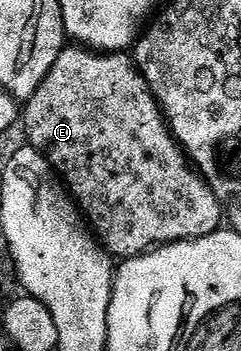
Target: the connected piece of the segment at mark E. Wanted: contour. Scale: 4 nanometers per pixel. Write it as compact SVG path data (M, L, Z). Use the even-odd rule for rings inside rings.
M66 47L56 59L52 71L40 83L40 87L30 100L25 102L20 113L20 125L26 128L26 137L29 148L42 154L51 169L58 174L63 185L66 186L71 197L74 198L83 218L88 222L89 228L98 238L103 249L114 259L129 259L140 257L149 253L155 247L161 247L176 241L195 241L197 237L207 237L219 232L224 225L224 205L219 197L212 191L212 187L198 173L198 170L190 164L187 156L182 151L173 133L170 132L166 118L162 116L162 109L158 106L158 100L154 92L148 87L148 83L142 78L142 73L134 63L133 56L125 52L108 53L87 49L85 47Z

